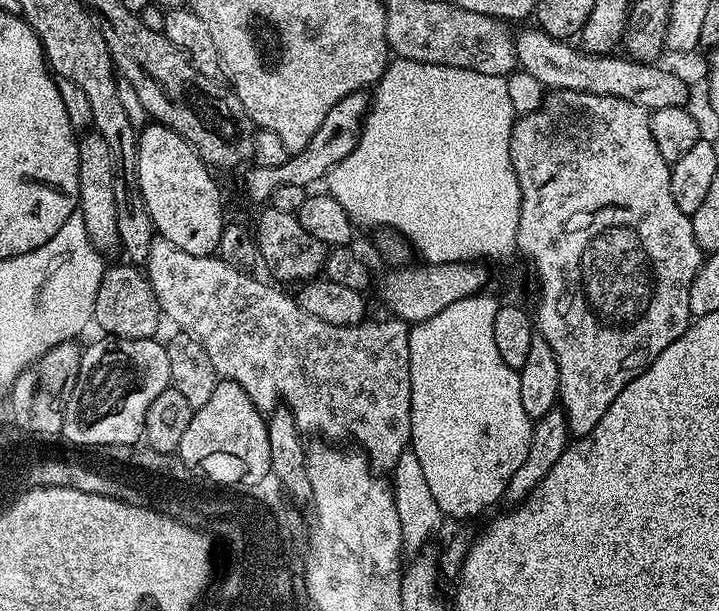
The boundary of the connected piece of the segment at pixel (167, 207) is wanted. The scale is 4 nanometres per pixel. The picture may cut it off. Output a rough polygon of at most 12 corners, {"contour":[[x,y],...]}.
{"contour":[[164,124],[138,132],[152,227],[210,256],[226,223],[209,165]]}

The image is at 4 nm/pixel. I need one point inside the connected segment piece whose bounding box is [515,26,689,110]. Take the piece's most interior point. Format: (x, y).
(557, 66)

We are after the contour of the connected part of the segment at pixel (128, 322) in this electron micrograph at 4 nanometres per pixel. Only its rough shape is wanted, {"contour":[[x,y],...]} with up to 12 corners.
{"contour":[[105,267],[92,311],[101,333],[151,340],[160,303],[147,275]]}

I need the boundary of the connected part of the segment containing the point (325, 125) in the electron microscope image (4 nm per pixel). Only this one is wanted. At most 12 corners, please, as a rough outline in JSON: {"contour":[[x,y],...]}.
{"contour":[[367,91],[351,92],[282,166],[253,167],[244,192],[311,189],[360,141]]}

